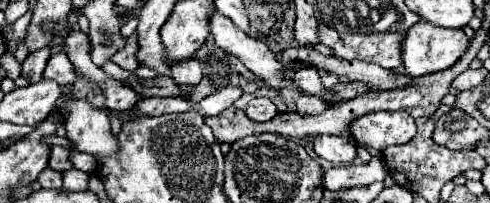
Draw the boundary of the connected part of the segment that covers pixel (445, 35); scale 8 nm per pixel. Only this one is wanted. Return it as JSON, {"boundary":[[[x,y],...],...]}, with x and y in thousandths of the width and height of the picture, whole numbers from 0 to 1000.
{"boundary":[[[859,99],[859,108],[851,108],[847,128],[835,138],[835,158],[822,197],[827,355],[843,384],[855,384],[855,374],[867,374],[867,365],[912,345],[916,325],[924,325],[953,256],[953,227],[957,227],[957,187],[949,177],[945,148],[896,138],[896,128],[884,128],[876,108]]]}

